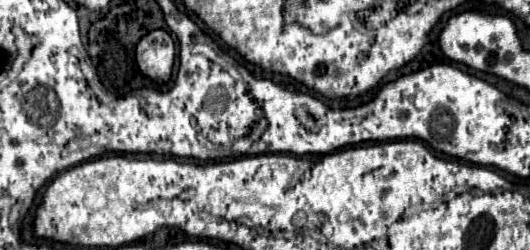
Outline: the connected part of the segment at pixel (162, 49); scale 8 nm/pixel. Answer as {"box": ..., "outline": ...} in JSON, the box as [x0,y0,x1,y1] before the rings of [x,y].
{"box":[137,31,175,85],"outline":[[[151,31],[137,43],[137,65],[139,71],[157,81],[159,85],[171,79],[175,59],[175,45],[167,31]]]}

